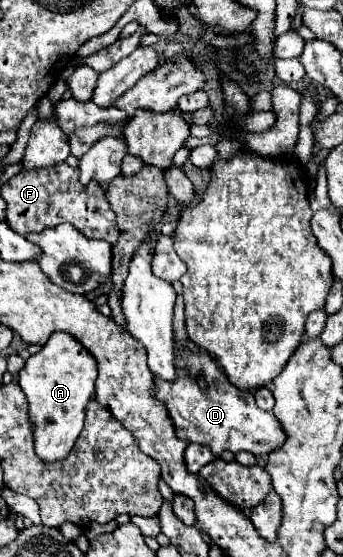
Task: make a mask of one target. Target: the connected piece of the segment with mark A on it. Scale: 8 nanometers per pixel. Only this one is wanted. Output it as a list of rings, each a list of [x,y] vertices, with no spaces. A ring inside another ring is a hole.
[[[64,331],[50,335],[42,351],[30,355],[22,371],[18,373],[18,383],[28,399],[28,419],[34,429],[34,451],[42,461],[64,461],[72,451],[84,419],[86,405],[96,397],[94,381],[98,377],[96,359],[76,337]]]

